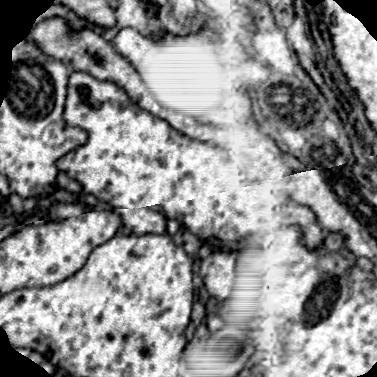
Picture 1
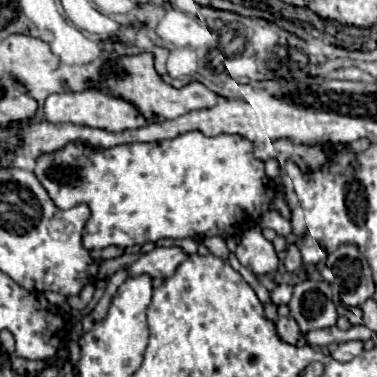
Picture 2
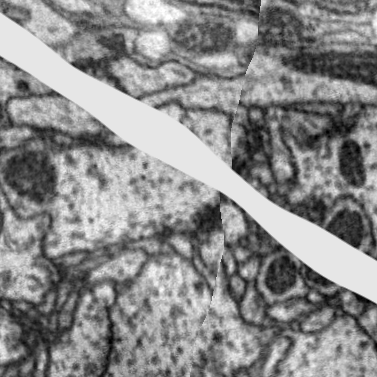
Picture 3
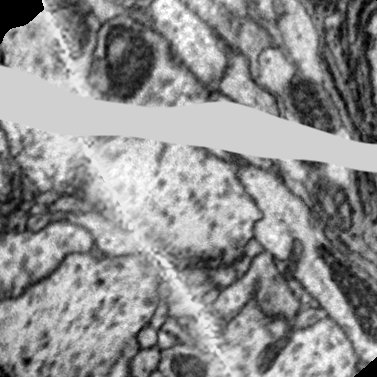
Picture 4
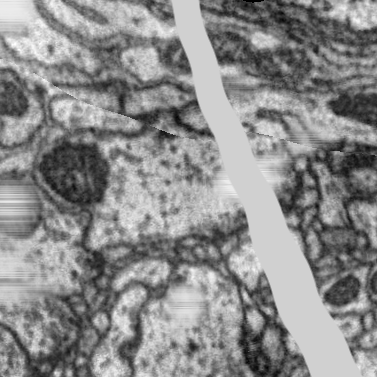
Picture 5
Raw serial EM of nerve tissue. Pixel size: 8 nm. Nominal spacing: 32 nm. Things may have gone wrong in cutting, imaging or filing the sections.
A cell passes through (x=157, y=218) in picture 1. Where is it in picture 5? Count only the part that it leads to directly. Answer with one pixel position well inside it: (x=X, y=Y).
(x=154, y=272)

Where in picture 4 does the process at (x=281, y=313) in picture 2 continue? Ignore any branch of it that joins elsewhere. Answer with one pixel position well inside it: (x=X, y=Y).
(x=145, y=361)

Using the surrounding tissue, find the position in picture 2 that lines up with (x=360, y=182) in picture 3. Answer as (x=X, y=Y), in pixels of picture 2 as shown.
(x=364, y=225)

